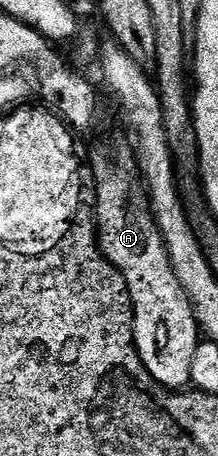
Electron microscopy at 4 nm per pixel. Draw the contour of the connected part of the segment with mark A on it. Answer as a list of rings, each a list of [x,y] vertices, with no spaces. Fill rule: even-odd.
[[[126,140],[107,141],[92,151],[91,173],[95,176],[93,220],[97,230],[97,244],[109,263],[121,271],[129,287],[131,309],[135,313],[135,346],[141,363],[145,363],[149,375],[153,375],[158,385],[164,385],[172,391],[186,390],[191,385],[193,351],[197,351],[201,340],[199,320],[195,318],[195,306],[191,304],[189,295],[185,295],[181,283],[177,283],[177,275],[173,275],[173,263],[169,263],[169,251],[163,246],[163,236],[151,213],[151,201],[147,198],[143,178],[139,175],[135,152]]]

